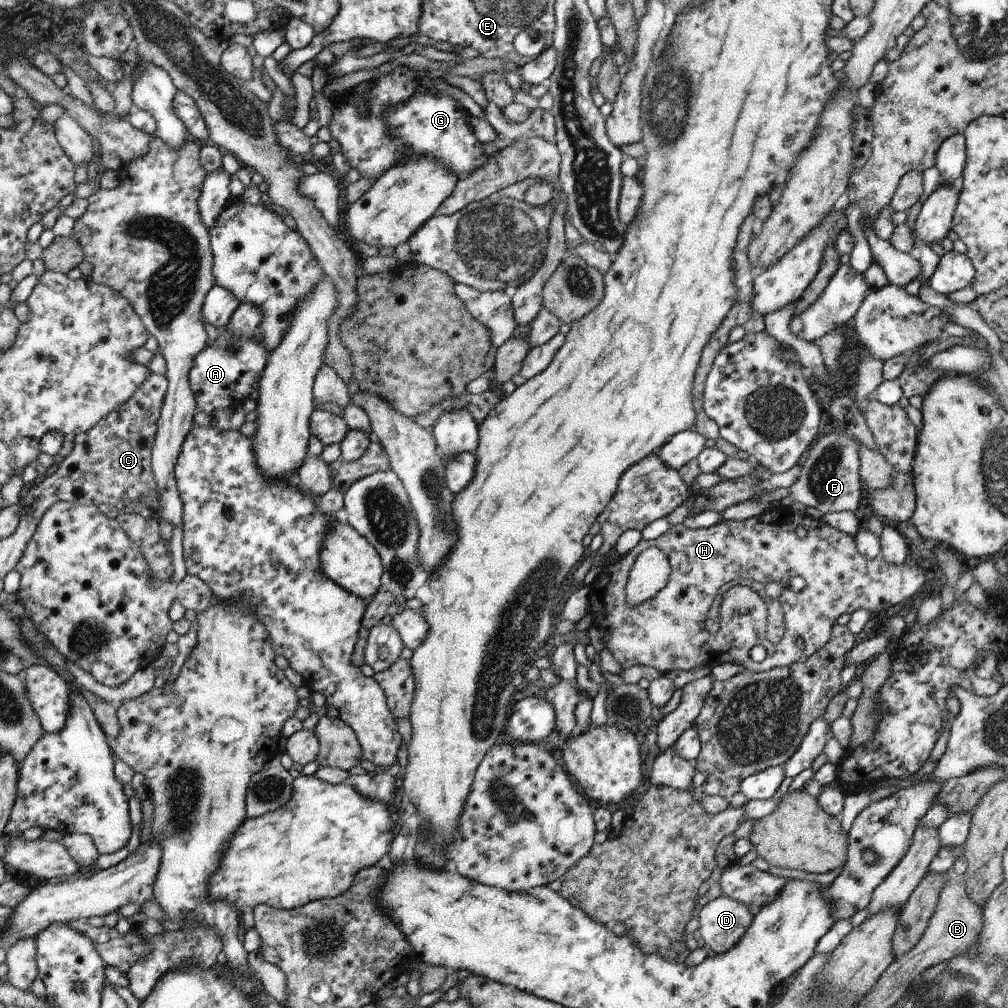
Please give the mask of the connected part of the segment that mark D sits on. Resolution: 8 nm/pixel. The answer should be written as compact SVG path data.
M721 896L700 910L700 936L717 955L734 948L752 924L756 912L740 901Z

